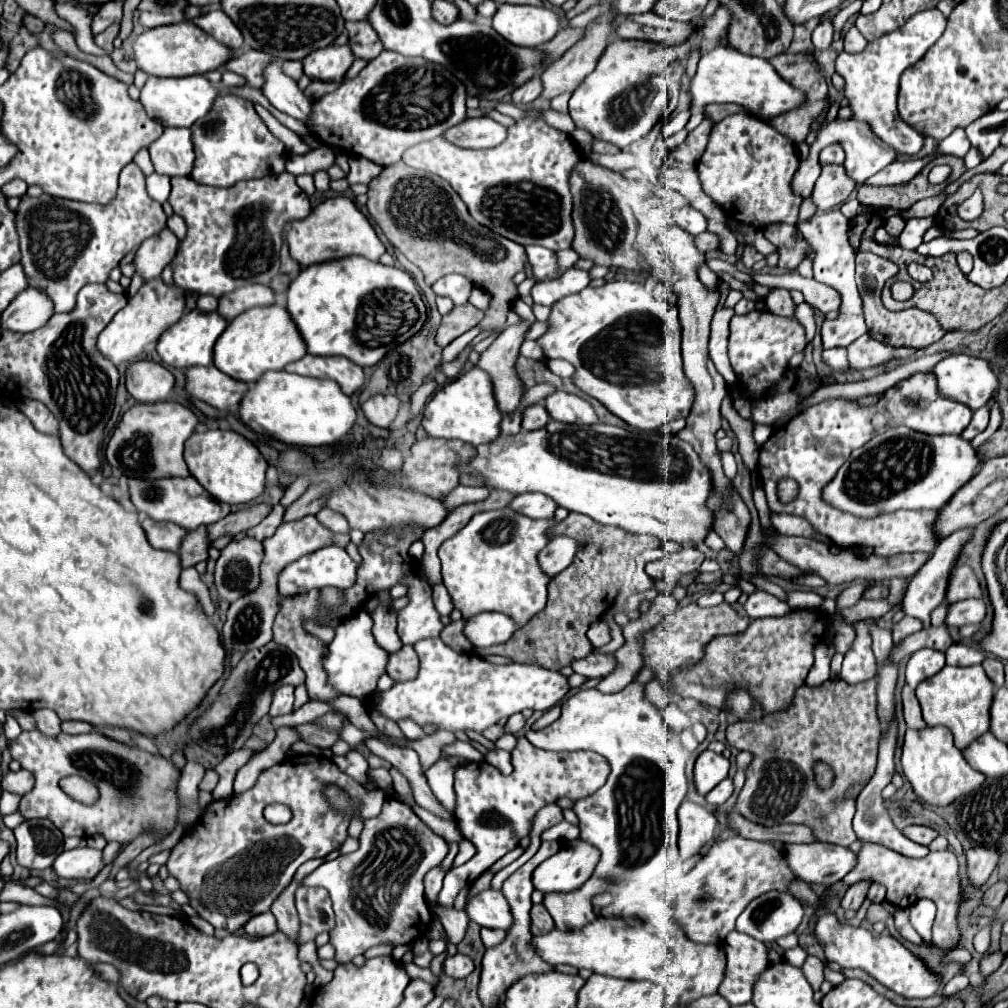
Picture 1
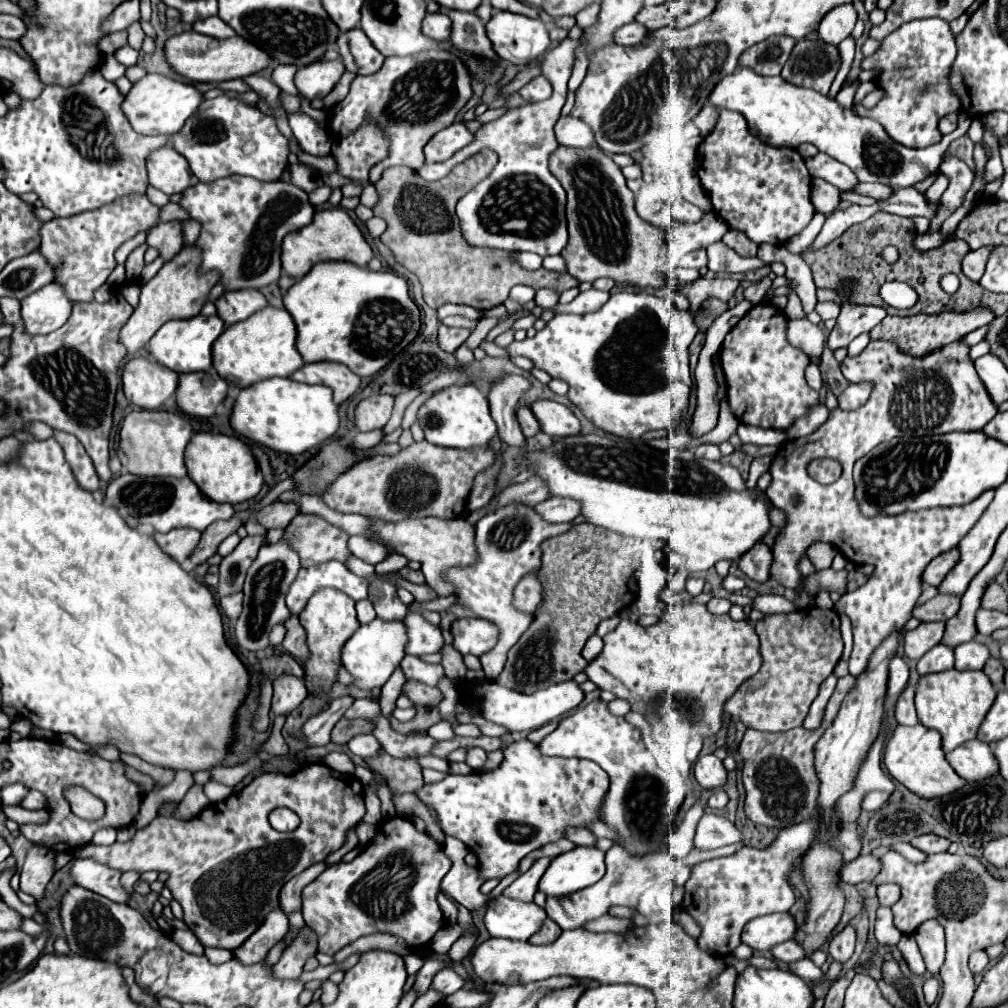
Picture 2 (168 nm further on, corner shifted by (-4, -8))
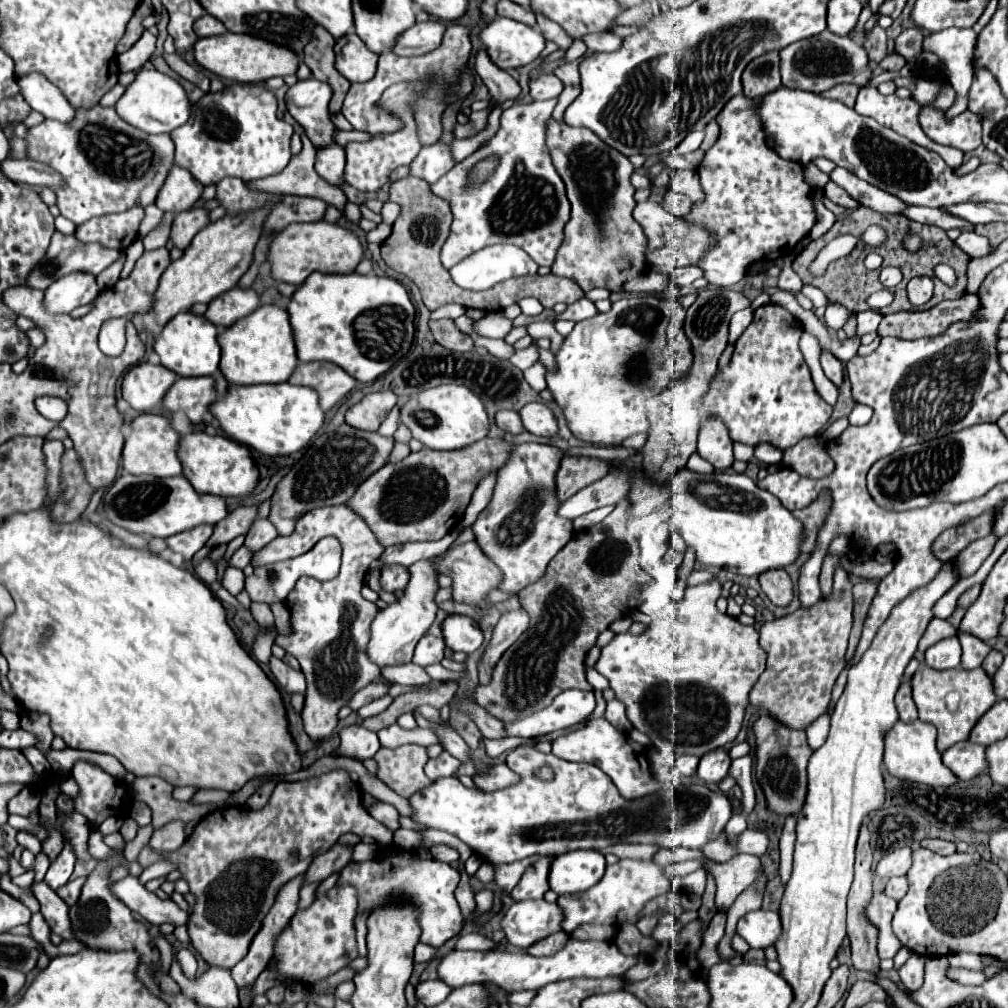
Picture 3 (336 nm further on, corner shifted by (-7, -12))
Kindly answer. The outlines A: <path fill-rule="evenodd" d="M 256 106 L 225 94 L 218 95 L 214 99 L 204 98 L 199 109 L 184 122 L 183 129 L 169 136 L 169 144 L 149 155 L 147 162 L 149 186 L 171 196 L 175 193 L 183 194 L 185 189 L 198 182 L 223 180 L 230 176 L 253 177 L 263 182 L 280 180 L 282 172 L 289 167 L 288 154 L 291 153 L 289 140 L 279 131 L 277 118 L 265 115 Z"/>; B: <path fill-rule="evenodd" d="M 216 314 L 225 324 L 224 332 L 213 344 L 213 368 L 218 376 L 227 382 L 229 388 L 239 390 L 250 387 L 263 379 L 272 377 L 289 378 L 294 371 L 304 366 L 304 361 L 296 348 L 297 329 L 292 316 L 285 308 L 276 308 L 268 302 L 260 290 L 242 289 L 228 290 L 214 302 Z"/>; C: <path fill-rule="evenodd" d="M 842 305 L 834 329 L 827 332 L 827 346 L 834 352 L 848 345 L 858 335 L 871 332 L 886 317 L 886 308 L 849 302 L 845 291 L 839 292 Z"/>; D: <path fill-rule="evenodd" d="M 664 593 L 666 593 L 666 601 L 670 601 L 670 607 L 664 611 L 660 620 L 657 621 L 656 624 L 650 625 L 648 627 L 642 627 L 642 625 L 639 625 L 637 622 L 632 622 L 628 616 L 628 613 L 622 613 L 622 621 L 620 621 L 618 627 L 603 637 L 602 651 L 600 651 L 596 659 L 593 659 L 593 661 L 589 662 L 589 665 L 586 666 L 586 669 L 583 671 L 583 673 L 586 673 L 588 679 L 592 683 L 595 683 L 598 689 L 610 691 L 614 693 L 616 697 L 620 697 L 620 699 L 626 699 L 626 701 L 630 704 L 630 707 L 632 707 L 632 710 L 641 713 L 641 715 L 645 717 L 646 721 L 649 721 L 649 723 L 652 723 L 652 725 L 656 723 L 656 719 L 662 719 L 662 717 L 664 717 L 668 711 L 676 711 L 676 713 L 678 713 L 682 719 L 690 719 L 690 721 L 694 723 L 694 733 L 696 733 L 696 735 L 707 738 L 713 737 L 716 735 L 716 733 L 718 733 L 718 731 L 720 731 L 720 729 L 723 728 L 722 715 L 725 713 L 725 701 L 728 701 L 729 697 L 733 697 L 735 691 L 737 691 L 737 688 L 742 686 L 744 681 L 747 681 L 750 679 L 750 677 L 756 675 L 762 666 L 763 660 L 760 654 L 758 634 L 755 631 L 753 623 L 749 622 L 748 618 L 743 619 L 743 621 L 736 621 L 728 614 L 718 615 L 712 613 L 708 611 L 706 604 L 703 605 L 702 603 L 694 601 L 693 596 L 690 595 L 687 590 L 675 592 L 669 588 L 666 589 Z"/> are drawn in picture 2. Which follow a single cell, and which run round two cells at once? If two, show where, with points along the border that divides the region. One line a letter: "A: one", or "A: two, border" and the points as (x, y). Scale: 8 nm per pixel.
A: two, border (168, 144), (183, 156), (191, 172), (199, 181)
B: two, border (269, 304), (253, 312), (246, 319), (225, 326)
C: one
D: one

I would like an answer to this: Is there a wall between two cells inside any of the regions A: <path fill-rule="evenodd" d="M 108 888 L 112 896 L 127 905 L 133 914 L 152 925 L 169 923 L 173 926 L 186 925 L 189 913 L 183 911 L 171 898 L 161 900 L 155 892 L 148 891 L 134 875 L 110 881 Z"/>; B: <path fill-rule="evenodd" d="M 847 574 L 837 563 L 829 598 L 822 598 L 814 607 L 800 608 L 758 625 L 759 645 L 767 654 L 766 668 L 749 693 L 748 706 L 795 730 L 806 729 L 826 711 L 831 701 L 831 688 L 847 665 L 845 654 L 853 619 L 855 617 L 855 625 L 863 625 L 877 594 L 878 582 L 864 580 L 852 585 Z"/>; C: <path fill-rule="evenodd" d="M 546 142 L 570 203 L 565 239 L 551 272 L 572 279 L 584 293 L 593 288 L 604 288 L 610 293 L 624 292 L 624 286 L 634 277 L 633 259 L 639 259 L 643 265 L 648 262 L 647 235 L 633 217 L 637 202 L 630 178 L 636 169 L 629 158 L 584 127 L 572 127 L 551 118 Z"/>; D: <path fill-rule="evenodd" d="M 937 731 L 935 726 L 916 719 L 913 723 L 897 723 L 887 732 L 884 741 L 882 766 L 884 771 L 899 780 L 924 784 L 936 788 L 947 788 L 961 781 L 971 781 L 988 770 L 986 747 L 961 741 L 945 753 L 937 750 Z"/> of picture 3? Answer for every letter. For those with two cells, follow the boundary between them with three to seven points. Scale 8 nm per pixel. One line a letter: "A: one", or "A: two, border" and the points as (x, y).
A: one
B: two, border (852, 585), (851, 612), (853, 617)
C: one
D: two, border (942, 754), (942, 762), (960, 779)

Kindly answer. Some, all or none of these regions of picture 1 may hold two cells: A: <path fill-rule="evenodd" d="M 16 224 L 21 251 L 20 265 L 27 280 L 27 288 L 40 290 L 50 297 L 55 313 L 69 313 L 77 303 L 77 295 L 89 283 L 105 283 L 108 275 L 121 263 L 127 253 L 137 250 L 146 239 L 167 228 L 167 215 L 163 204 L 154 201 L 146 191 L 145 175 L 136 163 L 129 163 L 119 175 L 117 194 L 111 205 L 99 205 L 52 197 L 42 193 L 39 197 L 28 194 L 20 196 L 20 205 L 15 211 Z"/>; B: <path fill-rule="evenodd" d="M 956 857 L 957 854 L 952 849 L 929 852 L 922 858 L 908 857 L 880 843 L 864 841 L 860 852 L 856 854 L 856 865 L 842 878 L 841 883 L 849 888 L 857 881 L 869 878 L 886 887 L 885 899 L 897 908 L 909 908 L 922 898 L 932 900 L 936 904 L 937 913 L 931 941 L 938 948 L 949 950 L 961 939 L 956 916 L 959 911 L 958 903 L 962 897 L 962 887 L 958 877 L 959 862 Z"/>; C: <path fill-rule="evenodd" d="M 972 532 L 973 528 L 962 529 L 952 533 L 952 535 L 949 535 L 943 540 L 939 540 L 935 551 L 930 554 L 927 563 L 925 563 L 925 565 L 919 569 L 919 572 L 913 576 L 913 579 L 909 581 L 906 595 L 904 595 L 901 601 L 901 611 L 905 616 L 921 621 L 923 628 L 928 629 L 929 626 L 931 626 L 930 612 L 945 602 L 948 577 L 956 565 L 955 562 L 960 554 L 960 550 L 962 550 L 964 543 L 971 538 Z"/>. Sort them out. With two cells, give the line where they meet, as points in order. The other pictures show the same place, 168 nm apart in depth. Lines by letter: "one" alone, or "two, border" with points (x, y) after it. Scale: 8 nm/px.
A: one
B: one
C: one

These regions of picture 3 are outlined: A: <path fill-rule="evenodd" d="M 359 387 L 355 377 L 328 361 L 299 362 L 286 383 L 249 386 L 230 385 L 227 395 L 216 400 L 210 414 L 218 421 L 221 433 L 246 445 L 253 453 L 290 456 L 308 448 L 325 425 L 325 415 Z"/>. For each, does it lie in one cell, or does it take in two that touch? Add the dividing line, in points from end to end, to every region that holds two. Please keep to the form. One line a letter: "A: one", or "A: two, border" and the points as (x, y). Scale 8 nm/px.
A: two, border (288, 382), (312, 388), (318, 395), (320, 406), (326, 412)

